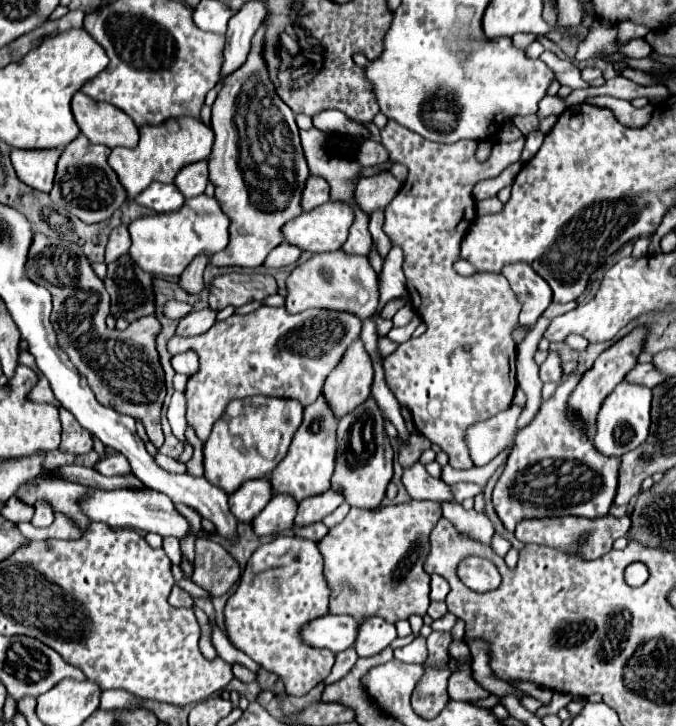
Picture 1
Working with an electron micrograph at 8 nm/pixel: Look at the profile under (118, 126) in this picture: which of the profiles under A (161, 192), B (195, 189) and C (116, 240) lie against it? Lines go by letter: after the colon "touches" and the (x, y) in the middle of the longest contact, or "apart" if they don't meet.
A: apart
B: apart
C: apart

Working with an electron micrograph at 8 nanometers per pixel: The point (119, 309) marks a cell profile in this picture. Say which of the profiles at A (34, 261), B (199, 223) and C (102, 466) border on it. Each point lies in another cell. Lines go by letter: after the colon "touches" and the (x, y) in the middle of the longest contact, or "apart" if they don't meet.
A: touches (109, 296)
B: touches (138, 265)
C: apart

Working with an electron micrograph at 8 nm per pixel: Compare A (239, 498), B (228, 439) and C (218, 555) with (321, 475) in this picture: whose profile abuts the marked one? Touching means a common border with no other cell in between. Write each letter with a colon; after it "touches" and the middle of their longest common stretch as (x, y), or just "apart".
A: touches (271, 485)
B: touches (290, 442)
C: apart

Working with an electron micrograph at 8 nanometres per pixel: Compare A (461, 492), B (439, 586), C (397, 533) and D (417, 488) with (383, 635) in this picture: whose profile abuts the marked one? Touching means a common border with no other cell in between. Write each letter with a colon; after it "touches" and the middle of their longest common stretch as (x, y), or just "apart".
A: apart
B: apart
C: touches (378, 616)
D: apart

